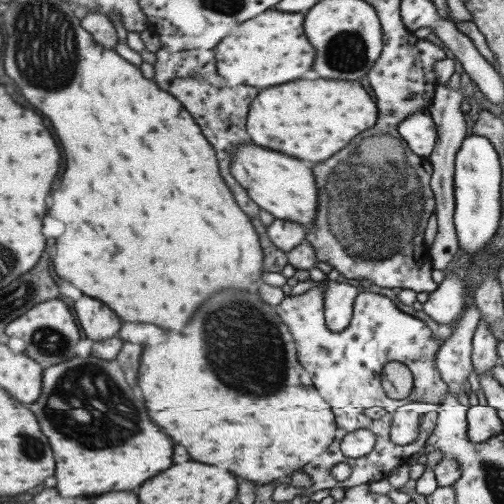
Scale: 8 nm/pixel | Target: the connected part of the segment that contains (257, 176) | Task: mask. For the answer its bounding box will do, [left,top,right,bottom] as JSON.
[230,142,319,230]

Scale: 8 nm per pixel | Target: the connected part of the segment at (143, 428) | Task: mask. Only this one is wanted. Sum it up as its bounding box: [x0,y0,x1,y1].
[30,354,172,496]

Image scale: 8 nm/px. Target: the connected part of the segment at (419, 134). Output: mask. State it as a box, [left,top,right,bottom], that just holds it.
[397,109,438,158]

